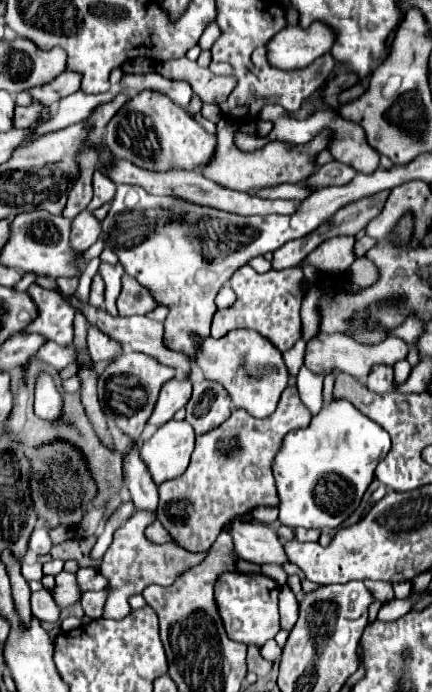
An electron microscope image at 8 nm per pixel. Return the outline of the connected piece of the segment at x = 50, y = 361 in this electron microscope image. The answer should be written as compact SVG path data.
M47 342L33 358L43 360L47 366L51 366L51 370L59 372L77 360L77 348L73 342L69 346L57 346L57 342Z

